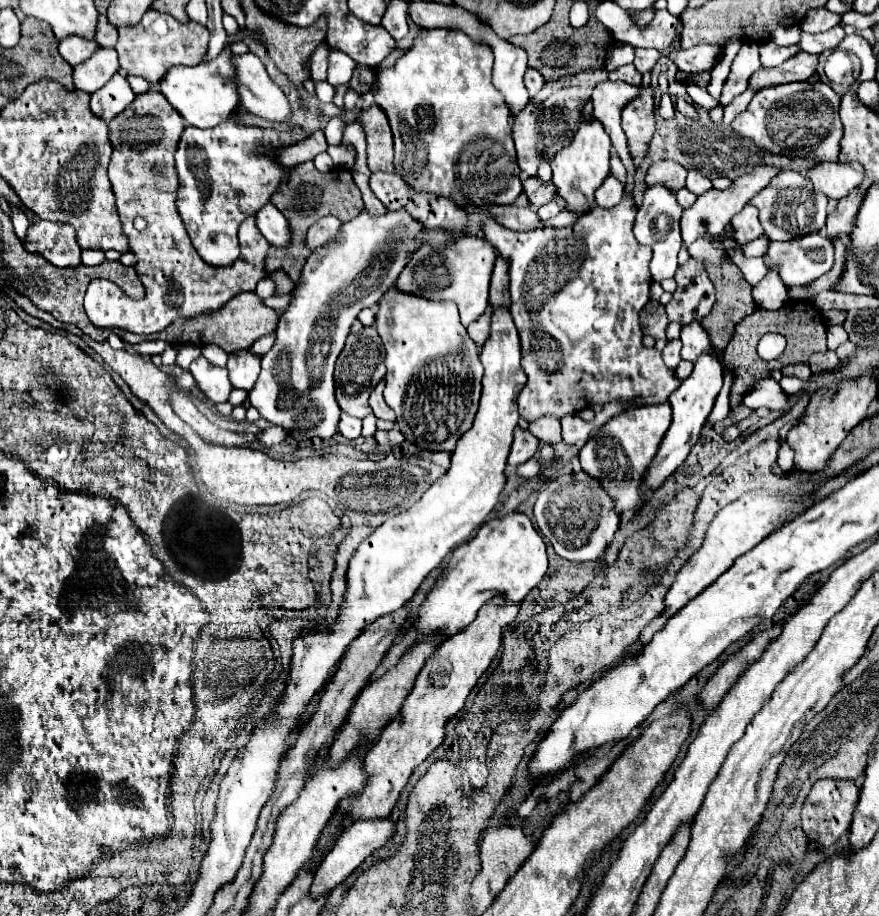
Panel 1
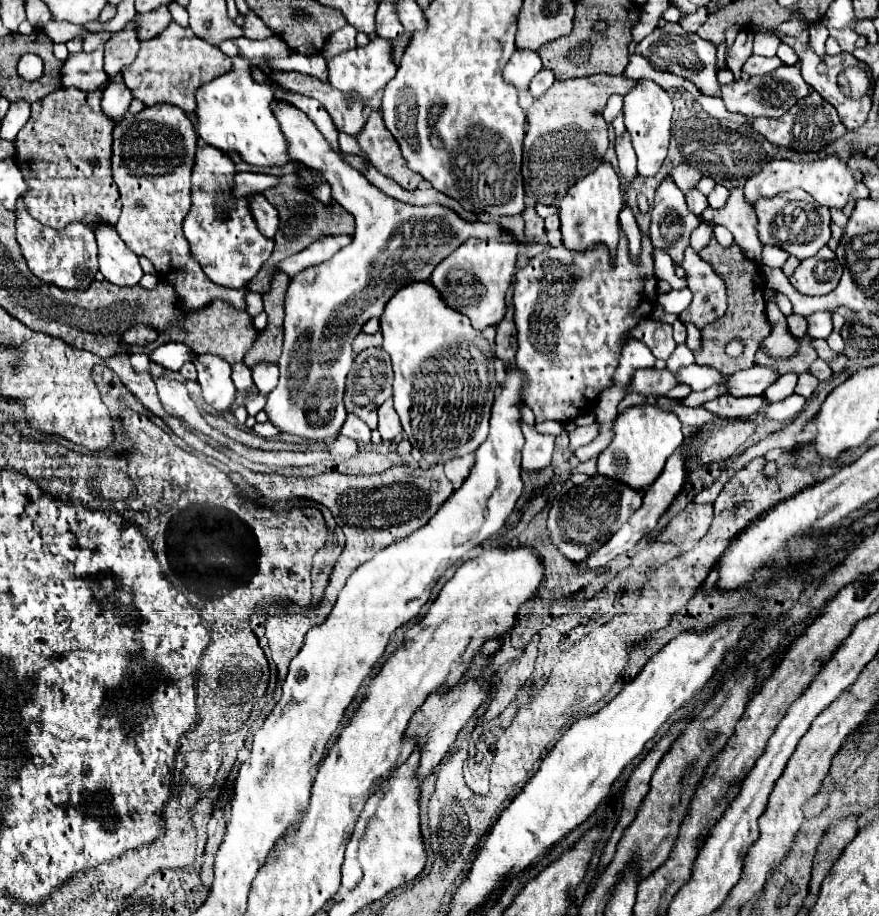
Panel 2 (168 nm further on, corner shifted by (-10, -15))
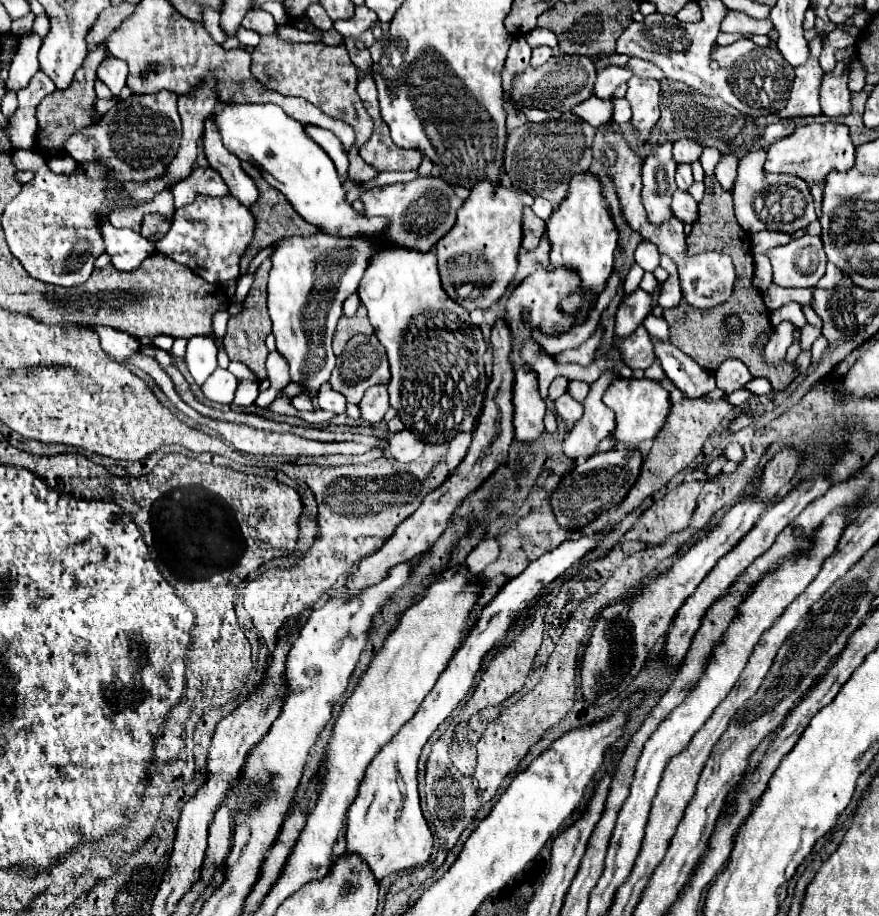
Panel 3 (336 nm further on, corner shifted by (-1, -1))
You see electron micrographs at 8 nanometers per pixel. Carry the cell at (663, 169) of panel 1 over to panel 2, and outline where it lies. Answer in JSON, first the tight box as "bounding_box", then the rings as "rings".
{"bounding_box":[671,165,701,193],"rings":[[[677,165],[677,167],[671,171],[671,179],[677,183],[677,187],[679,187],[683,193],[687,193],[687,191],[691,191],[691,189],[699,183],[701,173],[695,171],[693,167]]]}

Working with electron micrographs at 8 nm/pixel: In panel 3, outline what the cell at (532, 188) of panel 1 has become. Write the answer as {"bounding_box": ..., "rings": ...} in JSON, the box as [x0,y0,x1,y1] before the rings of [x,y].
{"bounding_box":[522,207,546,251],"rings":[[[530,207],[524,209],[524,239],[522,239],[522,247],[526,251],[534,251],[542,239],[546,231],[546,223],[542,219],[538,219],[534,215],[534,211]]]}

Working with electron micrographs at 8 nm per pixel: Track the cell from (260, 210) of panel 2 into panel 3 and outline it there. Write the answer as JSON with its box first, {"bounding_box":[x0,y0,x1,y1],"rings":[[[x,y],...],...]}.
{"bounding_box":[202,115,258,207],"rings":[[[212,115],[206,117],[202,145],[210,167],[222,175],[224,183],[230,189],[230,195],[234,195],[244,207],[250,207],[252,203],[256,203],[258,189],[254,181],[242,171],[240,159],[228,153],[228,149],[224,149],[224,143],[220,141],[220,133],[216,133],[216,125],[212,125]]]}

